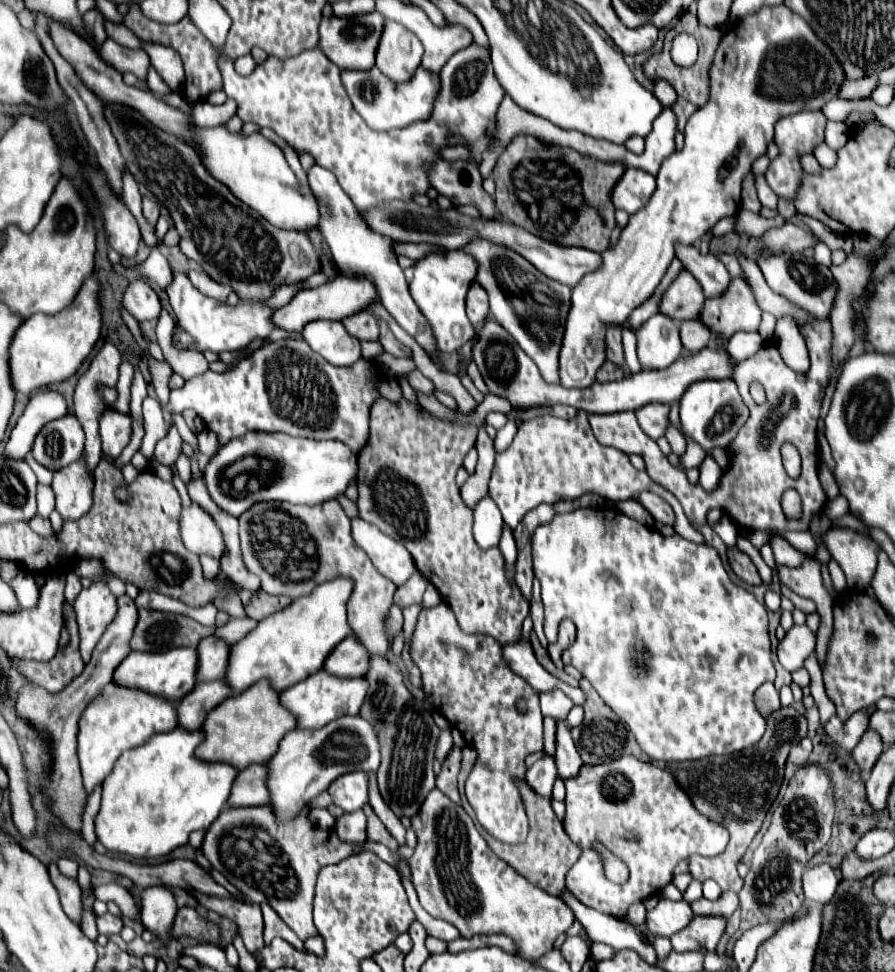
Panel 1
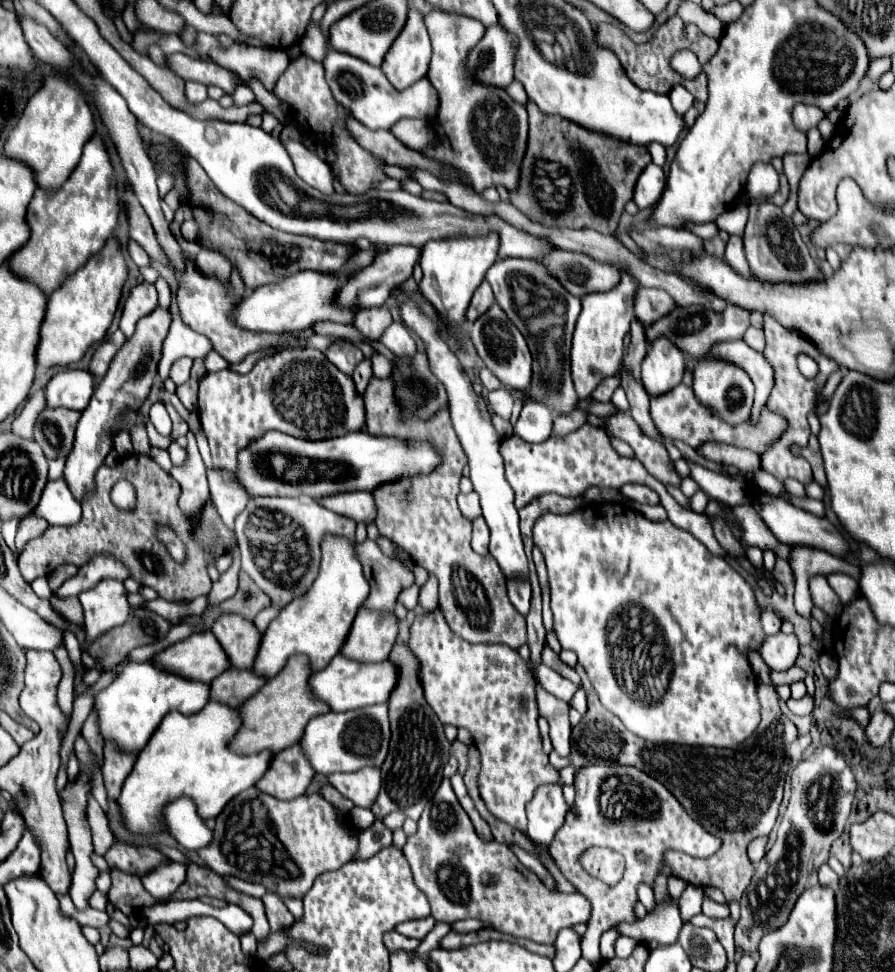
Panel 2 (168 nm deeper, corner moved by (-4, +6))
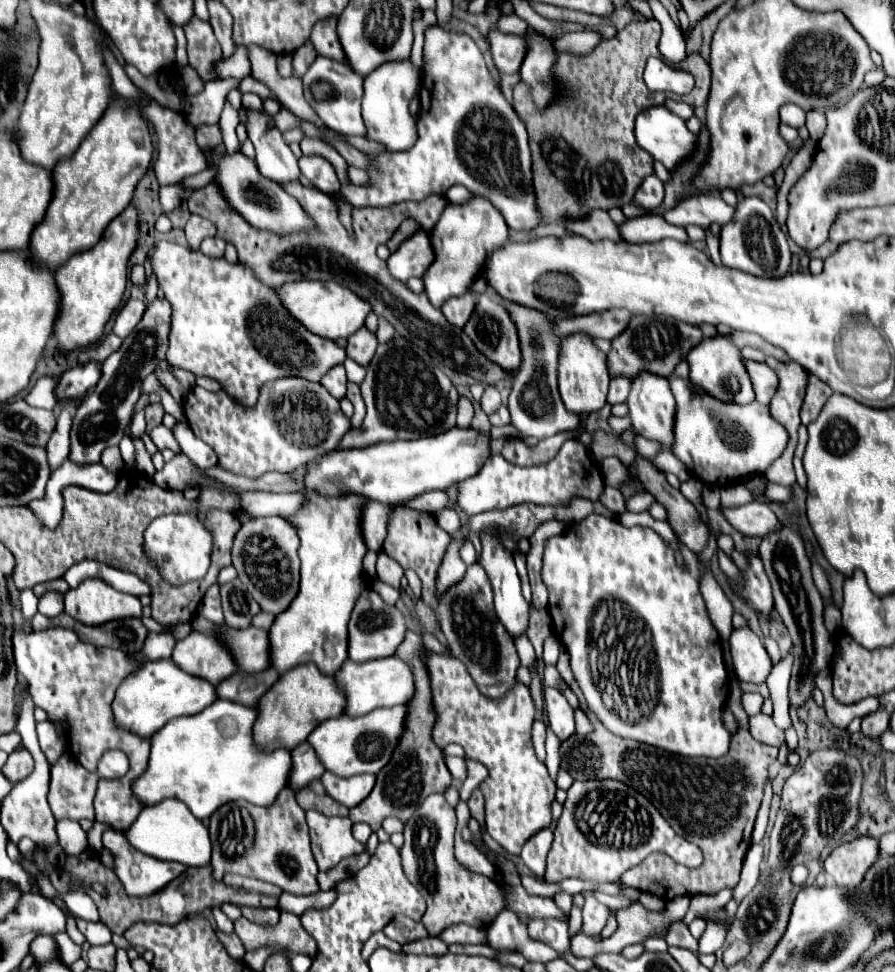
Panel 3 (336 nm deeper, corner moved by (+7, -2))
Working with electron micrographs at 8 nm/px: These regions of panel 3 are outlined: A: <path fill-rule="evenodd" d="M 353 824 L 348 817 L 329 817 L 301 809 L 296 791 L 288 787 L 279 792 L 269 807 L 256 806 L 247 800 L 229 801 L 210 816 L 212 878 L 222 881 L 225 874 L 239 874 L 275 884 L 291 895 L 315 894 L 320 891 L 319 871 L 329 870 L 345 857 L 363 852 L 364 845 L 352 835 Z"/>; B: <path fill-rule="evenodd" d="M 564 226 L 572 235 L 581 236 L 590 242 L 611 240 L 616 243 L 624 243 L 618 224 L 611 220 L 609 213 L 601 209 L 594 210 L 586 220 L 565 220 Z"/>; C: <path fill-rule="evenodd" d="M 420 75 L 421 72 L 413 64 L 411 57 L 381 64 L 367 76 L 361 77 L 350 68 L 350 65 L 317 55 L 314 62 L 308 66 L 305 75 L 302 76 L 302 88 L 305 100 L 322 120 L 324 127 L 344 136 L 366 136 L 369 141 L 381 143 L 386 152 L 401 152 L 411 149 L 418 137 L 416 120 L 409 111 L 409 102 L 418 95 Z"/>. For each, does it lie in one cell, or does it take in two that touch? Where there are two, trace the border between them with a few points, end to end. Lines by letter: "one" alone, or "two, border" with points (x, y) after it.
A: two, border (306, 811), (310, 848), (320, 870)
B: one
C: two, border (364, 77), (363, 93), (361, 95), (361, 116), (366, 135)

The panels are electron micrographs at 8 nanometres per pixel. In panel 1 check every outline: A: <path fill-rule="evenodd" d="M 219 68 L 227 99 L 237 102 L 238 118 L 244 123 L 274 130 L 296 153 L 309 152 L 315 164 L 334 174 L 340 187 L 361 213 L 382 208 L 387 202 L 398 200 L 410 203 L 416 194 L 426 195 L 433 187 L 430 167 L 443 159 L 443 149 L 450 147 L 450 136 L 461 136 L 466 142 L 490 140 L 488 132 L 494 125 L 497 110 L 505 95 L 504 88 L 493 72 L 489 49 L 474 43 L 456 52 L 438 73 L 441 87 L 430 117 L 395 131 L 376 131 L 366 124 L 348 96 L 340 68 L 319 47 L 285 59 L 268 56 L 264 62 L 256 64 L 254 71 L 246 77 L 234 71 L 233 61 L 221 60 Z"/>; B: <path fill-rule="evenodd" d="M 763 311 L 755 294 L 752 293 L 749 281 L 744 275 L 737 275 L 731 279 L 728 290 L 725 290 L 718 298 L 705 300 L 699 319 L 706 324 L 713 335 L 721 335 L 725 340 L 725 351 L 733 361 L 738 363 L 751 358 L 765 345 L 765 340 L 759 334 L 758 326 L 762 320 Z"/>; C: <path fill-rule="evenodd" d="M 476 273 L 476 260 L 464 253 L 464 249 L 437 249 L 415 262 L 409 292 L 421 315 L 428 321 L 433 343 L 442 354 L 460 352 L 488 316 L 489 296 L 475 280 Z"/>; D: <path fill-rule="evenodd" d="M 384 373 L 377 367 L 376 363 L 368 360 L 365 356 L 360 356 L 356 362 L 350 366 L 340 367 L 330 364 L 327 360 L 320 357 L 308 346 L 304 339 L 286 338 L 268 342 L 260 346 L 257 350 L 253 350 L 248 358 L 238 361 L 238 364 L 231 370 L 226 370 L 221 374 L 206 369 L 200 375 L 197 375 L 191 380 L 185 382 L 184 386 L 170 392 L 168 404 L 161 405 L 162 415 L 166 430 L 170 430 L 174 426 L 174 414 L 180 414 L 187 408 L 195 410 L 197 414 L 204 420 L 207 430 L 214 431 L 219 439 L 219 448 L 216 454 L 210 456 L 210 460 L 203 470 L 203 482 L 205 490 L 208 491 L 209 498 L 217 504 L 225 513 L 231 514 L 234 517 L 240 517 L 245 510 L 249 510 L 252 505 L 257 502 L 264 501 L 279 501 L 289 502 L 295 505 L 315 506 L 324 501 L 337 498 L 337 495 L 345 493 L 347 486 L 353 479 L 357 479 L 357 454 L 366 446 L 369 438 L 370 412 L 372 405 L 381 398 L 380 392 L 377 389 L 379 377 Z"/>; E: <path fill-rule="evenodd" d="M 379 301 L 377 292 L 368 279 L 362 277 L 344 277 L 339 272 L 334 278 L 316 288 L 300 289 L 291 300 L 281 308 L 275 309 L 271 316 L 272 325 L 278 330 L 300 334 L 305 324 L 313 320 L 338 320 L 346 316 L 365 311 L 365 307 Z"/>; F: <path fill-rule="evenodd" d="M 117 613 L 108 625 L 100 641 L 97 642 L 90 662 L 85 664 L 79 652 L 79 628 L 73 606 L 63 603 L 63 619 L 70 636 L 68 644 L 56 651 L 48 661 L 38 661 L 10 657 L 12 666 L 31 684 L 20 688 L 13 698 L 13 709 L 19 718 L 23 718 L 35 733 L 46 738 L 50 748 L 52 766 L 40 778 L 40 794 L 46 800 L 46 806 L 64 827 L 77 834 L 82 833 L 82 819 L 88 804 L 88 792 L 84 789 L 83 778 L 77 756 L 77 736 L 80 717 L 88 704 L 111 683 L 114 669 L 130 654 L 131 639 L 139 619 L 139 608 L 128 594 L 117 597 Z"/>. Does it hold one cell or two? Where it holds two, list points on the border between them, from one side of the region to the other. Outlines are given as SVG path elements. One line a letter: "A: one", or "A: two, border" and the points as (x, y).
A: one
B: two, border (756, 332), (753, 330), (736, 331), (726, 340)
C: two, border (474, 278), (470, 282), (465, 295), (464, 309), (469, 321), (477, 328)
D: two, border (221, 445), (247, 431), (281, 431), (294, 436), (341, 441), (356, 455)
E: one
F: two, border (85, 664), (83, 670), (60, 691), (52, 692), (36, 683), (31, 683)

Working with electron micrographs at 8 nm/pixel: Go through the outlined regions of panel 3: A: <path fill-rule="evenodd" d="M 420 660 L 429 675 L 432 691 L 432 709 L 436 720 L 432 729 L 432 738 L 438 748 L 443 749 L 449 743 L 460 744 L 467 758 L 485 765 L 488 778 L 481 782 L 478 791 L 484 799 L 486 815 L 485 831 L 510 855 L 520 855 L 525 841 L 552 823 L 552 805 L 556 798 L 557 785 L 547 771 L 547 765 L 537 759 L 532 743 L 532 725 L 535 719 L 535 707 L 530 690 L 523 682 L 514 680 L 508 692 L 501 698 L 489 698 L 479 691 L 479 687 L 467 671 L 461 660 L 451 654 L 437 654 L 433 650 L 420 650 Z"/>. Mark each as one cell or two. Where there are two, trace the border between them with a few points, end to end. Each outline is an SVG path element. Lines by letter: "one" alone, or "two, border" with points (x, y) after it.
A: one

